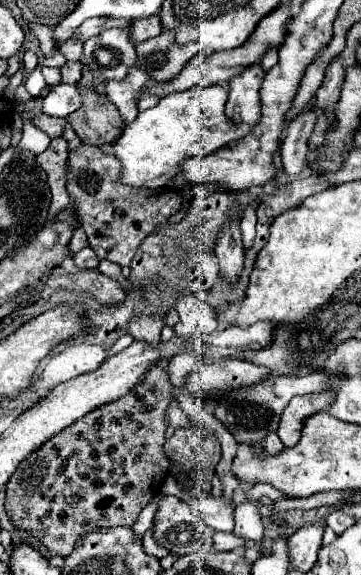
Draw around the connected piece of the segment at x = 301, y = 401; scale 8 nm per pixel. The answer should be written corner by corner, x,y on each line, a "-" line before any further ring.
321,390
315,394
307,394
307,396
295,396
289,402
289,406
283,410
281,420
279,420
277,436
281,438
281,442
285,446
295,446
301,436
301,422
309,418
309,414
327,410
327,406
333,400
335,400
335,392
331,390

